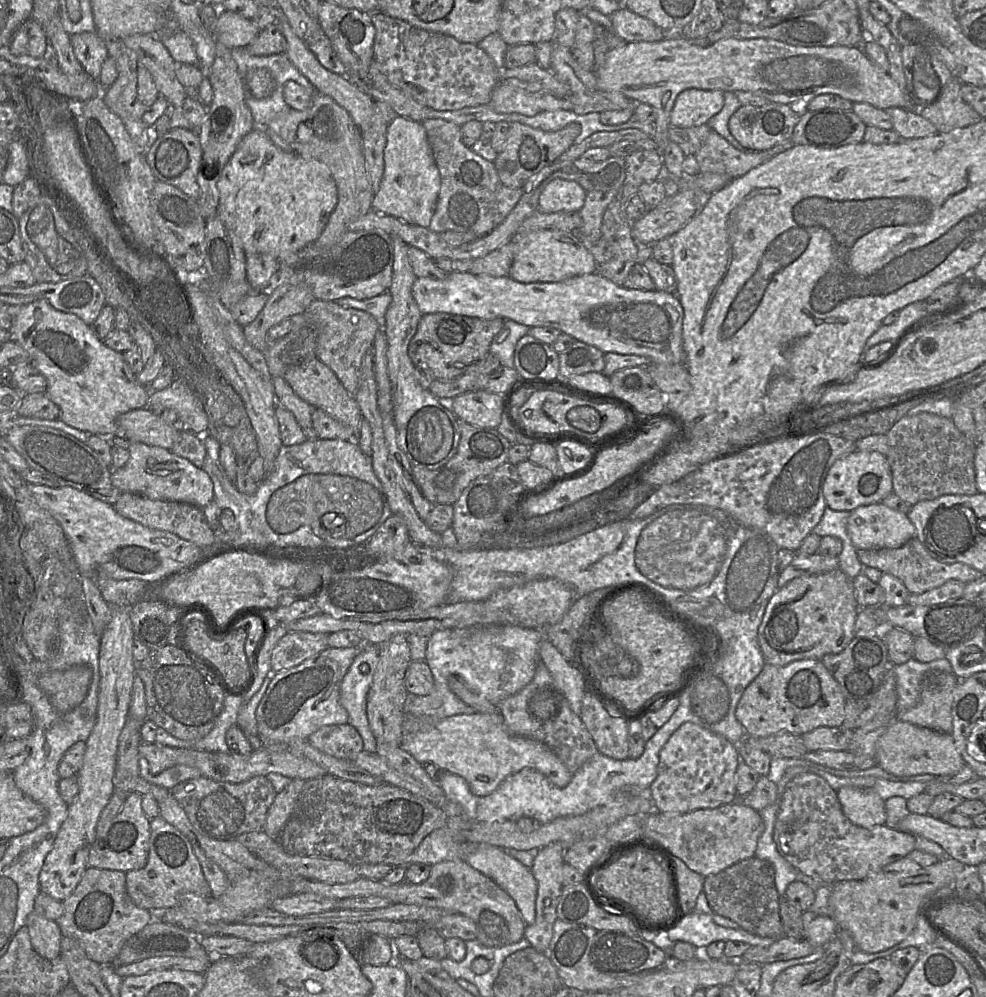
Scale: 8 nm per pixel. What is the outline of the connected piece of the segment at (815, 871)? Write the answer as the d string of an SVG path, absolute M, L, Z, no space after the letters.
M813 773L795 776L786 784L779 800L759 813L764 820L765 830L758 841L755 856L773 865L775 886L780 897L784 896L791 883L797 881L798 873L825 883L862 880L882 872L885 866L908 856L916 849L915 836L910 833L886 825L863 828L853 824L844 815L836 791L822 777Z

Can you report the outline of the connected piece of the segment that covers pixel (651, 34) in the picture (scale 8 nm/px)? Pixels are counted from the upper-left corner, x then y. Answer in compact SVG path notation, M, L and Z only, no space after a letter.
M626 7L610 15L615 35L628 42L659 42L665 32L652 21L641 17Z

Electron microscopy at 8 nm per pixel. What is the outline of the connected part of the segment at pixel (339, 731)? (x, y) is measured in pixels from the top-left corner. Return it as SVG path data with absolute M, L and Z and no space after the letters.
M349 724L323 726L311 734L308 741L320 751L348 761L353 761L364 750L362 737Z

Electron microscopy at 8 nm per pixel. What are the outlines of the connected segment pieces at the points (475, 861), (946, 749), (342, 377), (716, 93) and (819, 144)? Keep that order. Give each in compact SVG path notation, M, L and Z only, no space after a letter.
M478 845L467 854L465 861L472 868L492 879L510 895L526 925L532 925L535 922L538 884L530 868L511 857L504 849L492 845Z
M894 720L876 742L876 763L898 777L931 774L935 777L959 772L965 765L951 734Z
M314 299L303 313L318 327L317 358L331 369L351 395L357 390L360 367L366 352L372 348L380 322L369 313L340 306L335 301Z
M684 90L675 99L670 123L680 128L706 124L723 105L724 92L720 90Z
M806 110L800 115L790 139L793 146L808 145L820 149L836 149L863 142L866 127L852 110Z

